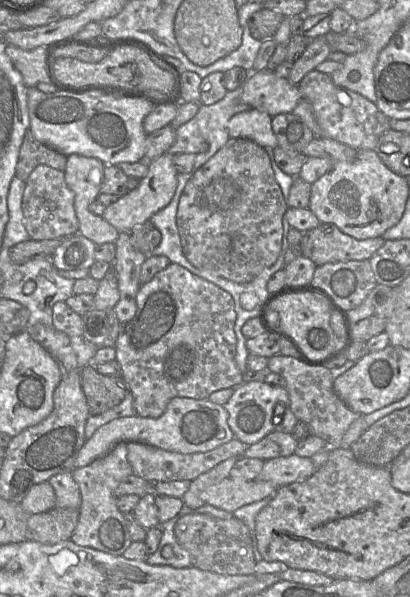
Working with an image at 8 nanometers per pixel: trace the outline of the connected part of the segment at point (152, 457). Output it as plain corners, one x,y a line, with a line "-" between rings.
236,438
207,452
197,453
179,453
156,448
141,442
128,442
127,459
132,468
132,474
149,482
192,481
231,457
244,457
246,448
247,446

